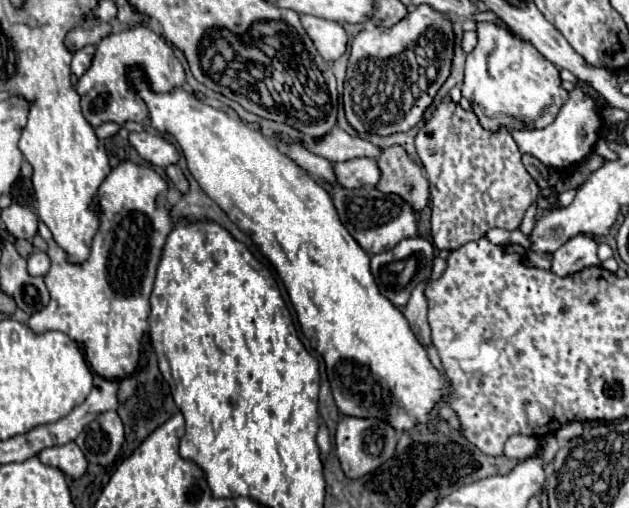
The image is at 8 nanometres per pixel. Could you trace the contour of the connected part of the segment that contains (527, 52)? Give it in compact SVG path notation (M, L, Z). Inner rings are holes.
M478 21L476 25L480 43L474 49L476 69L472 71L474 79L470 79L472 75L468 75L468 59L466 59L462 95L470 101L480 103L488 117L512 115L522 119L524 123L534 121L540 115L540 111L552 103L552 87L560 85L556 65L552 65L544 55L540 55L532 45L528 45L528 41L522 41L516 35L512 35L506 27L500 27L490 21ZM470 91L476 93L470 97Z

